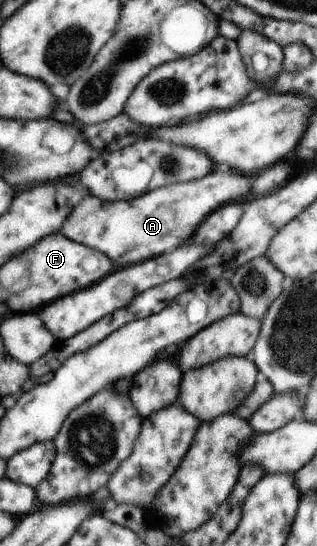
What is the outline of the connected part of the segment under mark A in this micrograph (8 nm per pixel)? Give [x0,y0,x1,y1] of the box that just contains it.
[58,169,249,267]

